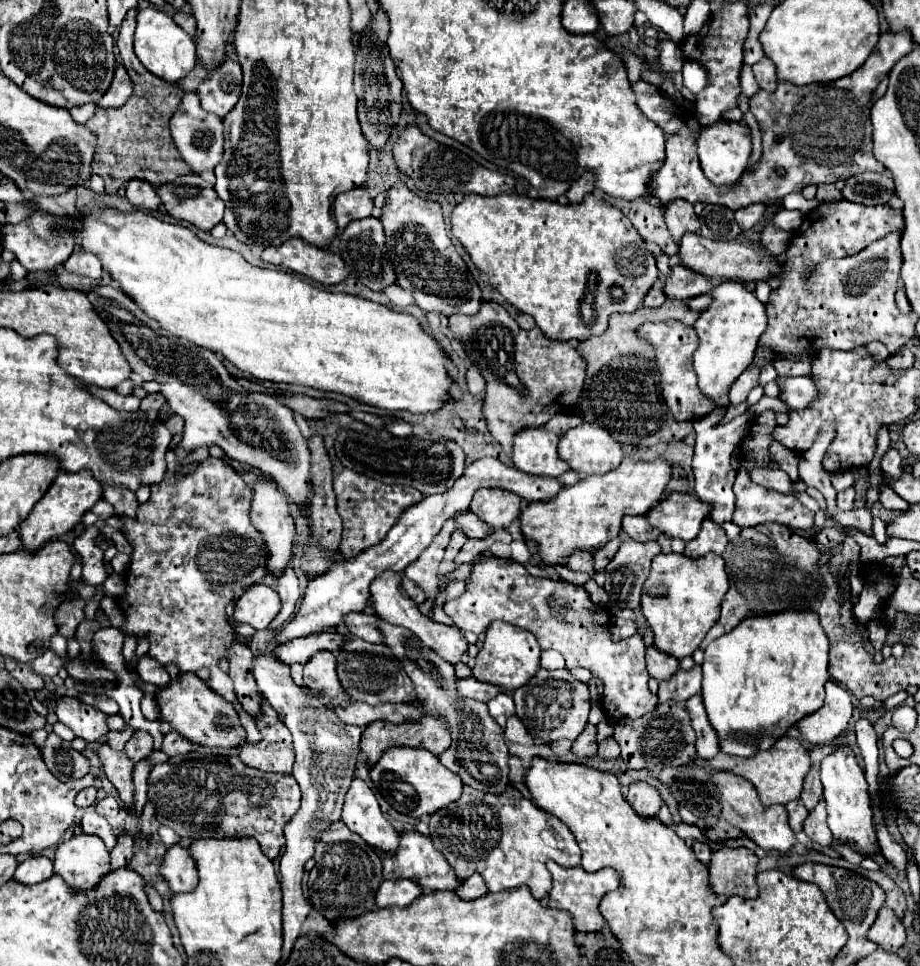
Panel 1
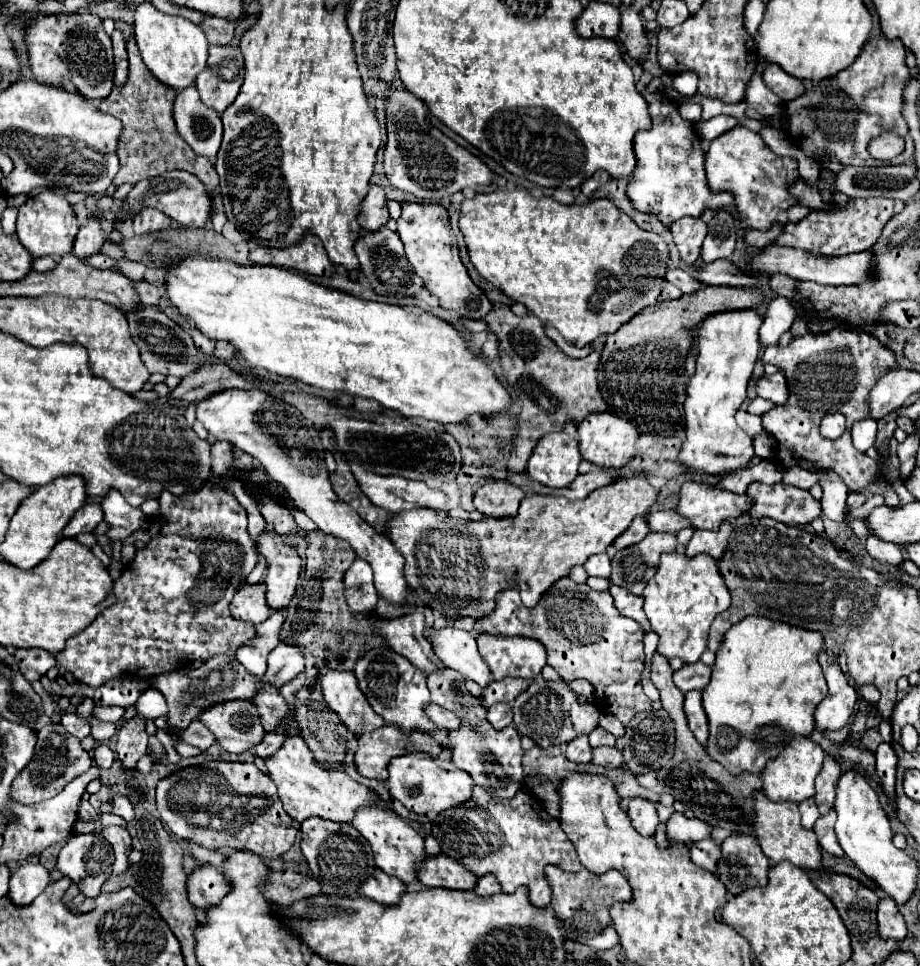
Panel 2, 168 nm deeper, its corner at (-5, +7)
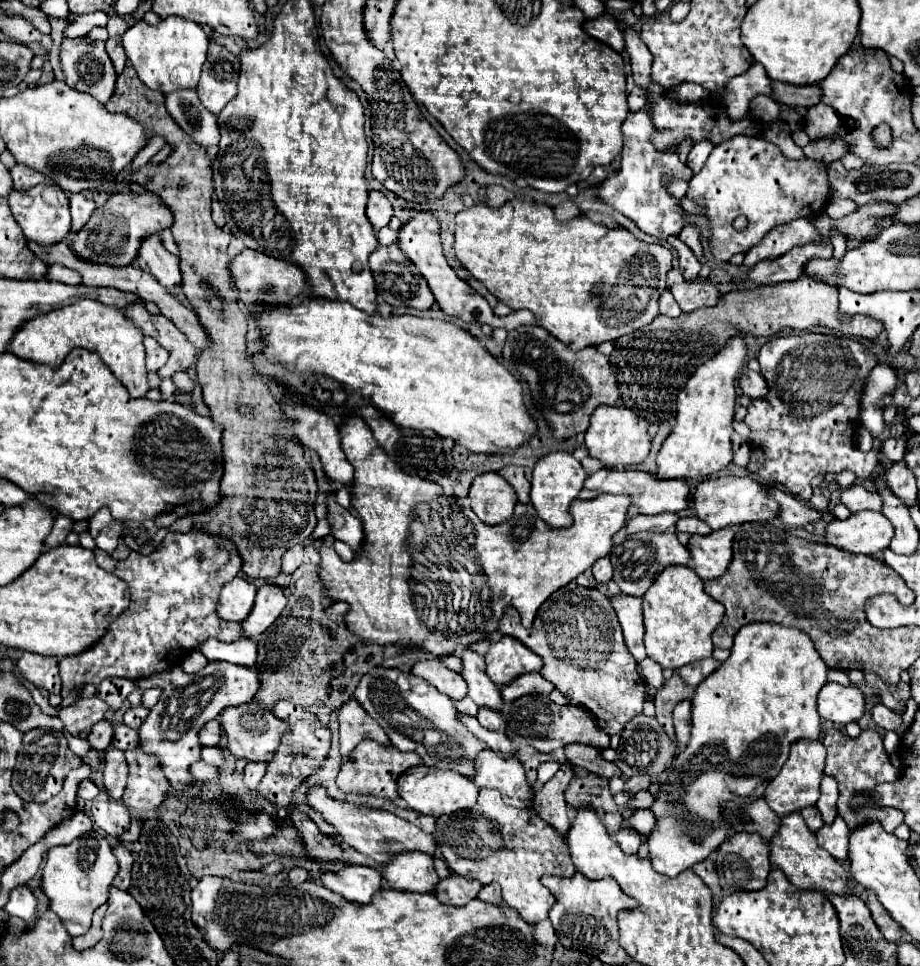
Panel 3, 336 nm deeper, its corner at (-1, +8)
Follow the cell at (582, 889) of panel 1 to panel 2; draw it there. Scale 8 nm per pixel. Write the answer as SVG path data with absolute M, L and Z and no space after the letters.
M549 864L545 868L545 876L553 888L551 908L563 920L565 938L589 944L599 950L613 948L619 942L619 936L613 928L613 920L609 916L609 908L615 902L631 900L631 886L627 884L627 878L621 872L609 870L605 874L593 874L585 868L581 868L579 872L565 872L559 866Z

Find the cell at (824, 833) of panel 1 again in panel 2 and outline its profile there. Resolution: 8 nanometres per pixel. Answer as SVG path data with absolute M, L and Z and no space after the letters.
M829 810L827 814L823 814L823 816L815 822L813 830L815 830L815 834L817 834L819 844L821 844L823 850L827 850L829 854L835 854L835 856L843 856L843 850L841 850L841 846L839 846L839 842L837 842L833 824L835 824L835 810Z

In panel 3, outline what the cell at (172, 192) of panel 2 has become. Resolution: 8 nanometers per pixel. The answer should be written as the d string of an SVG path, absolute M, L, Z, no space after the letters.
M113 193L103 207L97 207L95 215L83 225L83 231L77 231L69 239L71 251L79 259L89 259L99 265L125 267L135 261L139 253L139 243L151 233L159 233L173 225L173 213L155 193Z

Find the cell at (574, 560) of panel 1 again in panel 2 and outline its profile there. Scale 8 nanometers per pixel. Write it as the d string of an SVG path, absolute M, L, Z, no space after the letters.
M603 552L603 554L593 554L585 564L583 568L587 570L589 576L601 576L601 578L609 578L611 570L609 570L609 556Z

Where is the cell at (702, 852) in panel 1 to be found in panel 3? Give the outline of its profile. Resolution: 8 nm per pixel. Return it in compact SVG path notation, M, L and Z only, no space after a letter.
M705 859L705 861L697 863L697 865L693 865L691 869L703 879L703 883L711 889L713 899L717 901L717 899L721 897L721 887L719 887L719 877L717 877L717 871L715 871L715 863L713 863L713 859Z

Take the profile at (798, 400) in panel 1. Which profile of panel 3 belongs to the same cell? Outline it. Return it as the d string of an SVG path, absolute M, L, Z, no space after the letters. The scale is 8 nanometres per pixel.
M743 369L743 373L737 379L737 385L741 387L743 395L747 395L749 399L761 399L767 393L767 383L765 379L749 369Z

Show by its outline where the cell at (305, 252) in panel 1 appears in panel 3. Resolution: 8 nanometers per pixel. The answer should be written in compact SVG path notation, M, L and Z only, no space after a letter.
M243 249L237 257L233 257L229 263L229 271L231 271L233 285L239 291L237 299L239 303L247 307L247 311L253 311L253 307L257 305L283 307L283 303L297 303L301 297L307 295L307 281L305 281L303 271L297 265L275 259L275 257L267 257L253 249Z

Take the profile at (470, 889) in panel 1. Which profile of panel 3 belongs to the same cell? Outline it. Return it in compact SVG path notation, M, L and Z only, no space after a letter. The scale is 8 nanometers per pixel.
M491 883L487 887L483 887L483 891L479 893L479 899L485 903L493 903L493 905L501 905L503 897L501 897L501 887L497 883Z

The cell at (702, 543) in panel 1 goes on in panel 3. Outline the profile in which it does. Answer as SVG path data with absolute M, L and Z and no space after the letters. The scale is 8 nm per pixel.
M725 527L707 537L693 535L689 541L691 567L701 579L719 579L727 573L733 555L733 529Z

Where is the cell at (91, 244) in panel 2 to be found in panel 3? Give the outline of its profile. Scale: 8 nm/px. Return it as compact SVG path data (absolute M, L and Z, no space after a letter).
M71 193L69 203L71 203L71 219L73 219L71 231L75 233L75 231L79 231L83 227L83 223L87 223L91 213L95 211L95 201L87 199L81 193Z

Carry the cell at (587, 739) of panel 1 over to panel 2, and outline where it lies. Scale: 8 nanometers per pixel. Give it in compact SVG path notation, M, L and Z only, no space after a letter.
M577 736L575 740L569 742L569 748L565 756L573 762L591 762L591 746L587 736Z

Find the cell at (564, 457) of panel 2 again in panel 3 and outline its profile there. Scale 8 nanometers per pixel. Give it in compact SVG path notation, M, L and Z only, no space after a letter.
M555 451L555 453L549 453L537 461L537 465L533 469L533 479L531 479L531 503L537 509L537 515L551 529L569 527L573 523L569 509L571 509L571 503L579 497L585 479L587 479L585 469L571 453Z

